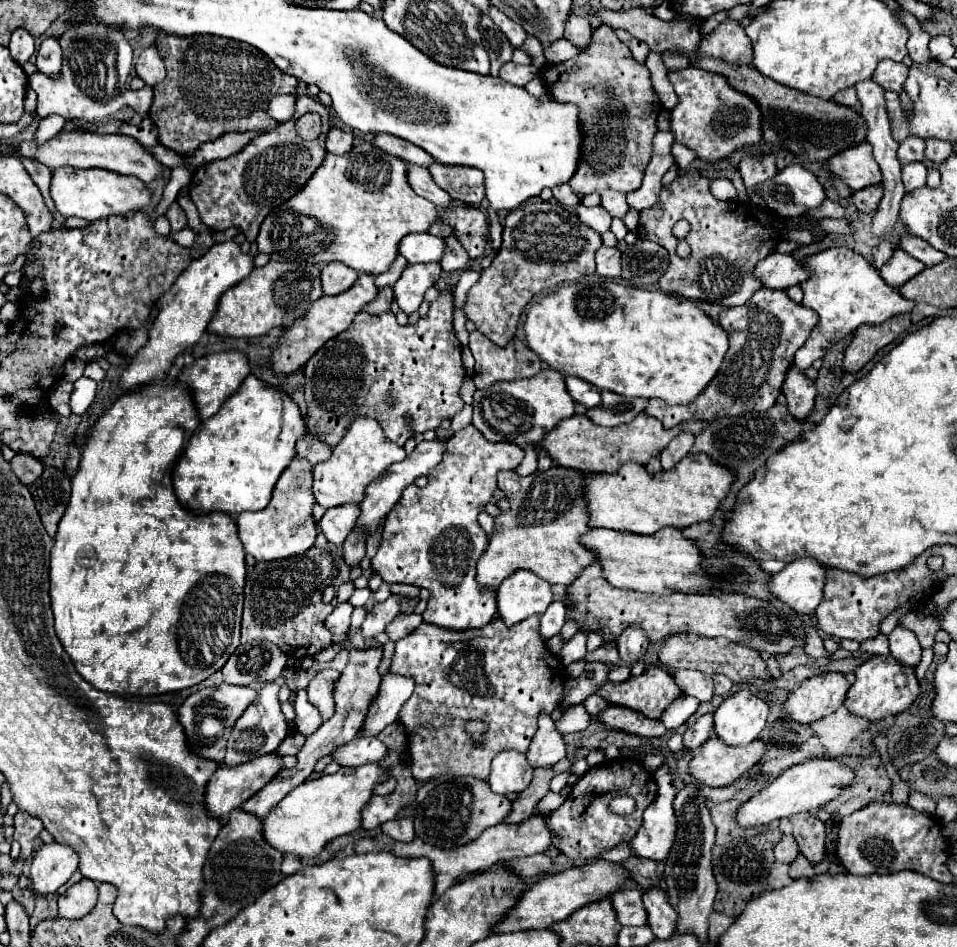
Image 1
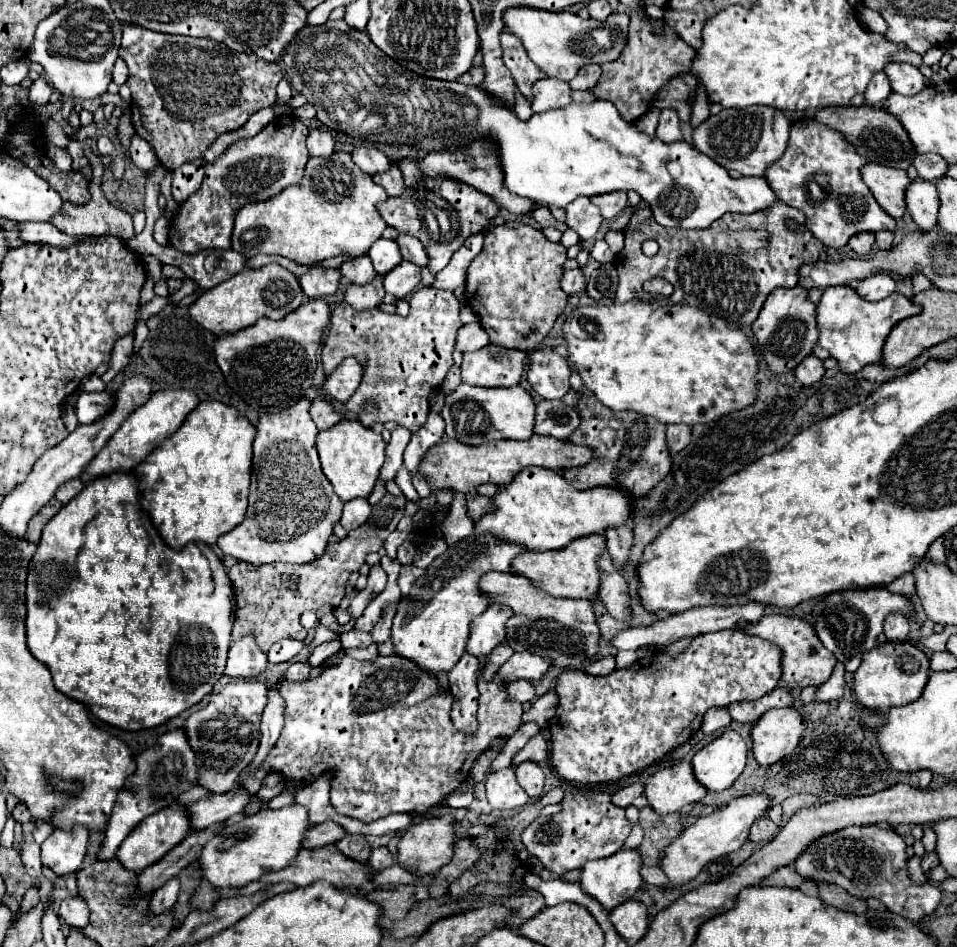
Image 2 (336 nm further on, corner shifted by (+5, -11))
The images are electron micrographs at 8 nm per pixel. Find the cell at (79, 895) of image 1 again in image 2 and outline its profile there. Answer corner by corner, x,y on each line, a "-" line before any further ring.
67,897
61,907
59,907
59,917
65,921
69,927
83,929
89,921
89,909
87,903
81,897

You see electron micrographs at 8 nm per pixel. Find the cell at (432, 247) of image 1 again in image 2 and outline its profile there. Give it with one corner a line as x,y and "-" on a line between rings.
377,239
375,245
369,249
369,257
373,261
373,269
379,275
389,273
393,267
397,267
403,261
397,243
389,239

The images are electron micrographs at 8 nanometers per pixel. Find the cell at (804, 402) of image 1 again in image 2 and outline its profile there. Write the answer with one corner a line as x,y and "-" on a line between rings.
809,355
805,357
805,361
801,361
801,365
797,365
795,375
803,385
813,385
815,381
821,381
821,377
825,375
823,361
815,355

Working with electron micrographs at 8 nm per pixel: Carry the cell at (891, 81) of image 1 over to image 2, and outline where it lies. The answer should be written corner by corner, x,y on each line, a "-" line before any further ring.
889,63
885,67
885,73
887,73
895,93
917,95
919,91
923,91
927,87
927,77
909,63

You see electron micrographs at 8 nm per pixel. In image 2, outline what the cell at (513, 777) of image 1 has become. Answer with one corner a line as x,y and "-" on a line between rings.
513,767
489,773
485,781
485,791
487,791
489,805
499,811
515,811
527,805
529,801
529,795
523,791
523,787
515,779

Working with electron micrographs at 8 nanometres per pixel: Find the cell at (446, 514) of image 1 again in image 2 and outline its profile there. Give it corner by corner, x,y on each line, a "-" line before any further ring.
463,653
459,663
449,671
449,687
453,695
451,721
465,733
473,733
477,729
477,669
477,657

